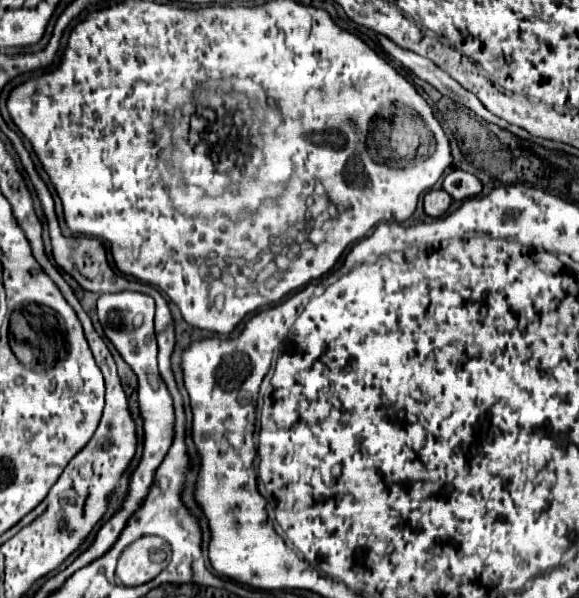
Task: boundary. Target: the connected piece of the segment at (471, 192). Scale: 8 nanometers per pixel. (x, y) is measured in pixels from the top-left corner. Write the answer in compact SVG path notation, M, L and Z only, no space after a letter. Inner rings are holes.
M452 170L444 182L442 188L454 198L454 200L466 200L472 196L478 196L482 190L480 180L474 174L468 174L464 170Z

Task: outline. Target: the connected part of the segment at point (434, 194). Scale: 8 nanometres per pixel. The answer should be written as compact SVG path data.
M430 190L424 196L424 212L432 218L438 218L448 210L450 202L452 202L452 198L444 190Z

